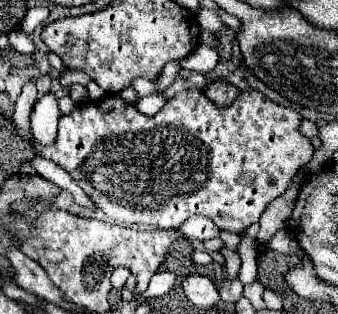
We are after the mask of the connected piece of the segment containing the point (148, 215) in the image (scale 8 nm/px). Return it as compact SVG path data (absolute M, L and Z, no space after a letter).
M185 90L185 92L179 92L177 98L171 98L167 100L167 104L163 106L163 110L159 110L153 118L141 114L133 104L125 102L123 98L119 98L117 94L107 94L103 100L99 100L97 104L89 102L89 104L79 104L75 108L73 114L69 116L61 116L61 132L57 136L57 142L53 146L33 146L35 152L43 158L49 158L53 160L57 166L65 168L73 180L85 190L85 194L97 204L99 210L103 210L109 218L113 218L115 222L119 224L153 224L153 226L159 226L159 228L177 228L183 220L187 220L189 216L207 216L209 220L213 220L213 224L219 228L219 230L227 230L227 232L235 232L235 234L241 234L245 232L251 224L255 224L259 220L259 216L263 214L263 210L267 208L267 204L271 200L275 200L277 196L281 196L287 186L291 184L291 178L311 160L315 148L311 144L309 138L305 138L301 132L299 132L299 124L301 124L303 116L291 108L285 108L281 104L275 104L271 100L267 100L261 92L255 92L255 90L249 90L249 92L241 92L235 102L227 108L217 108L211 100L207 100L207 96L199 90Z

